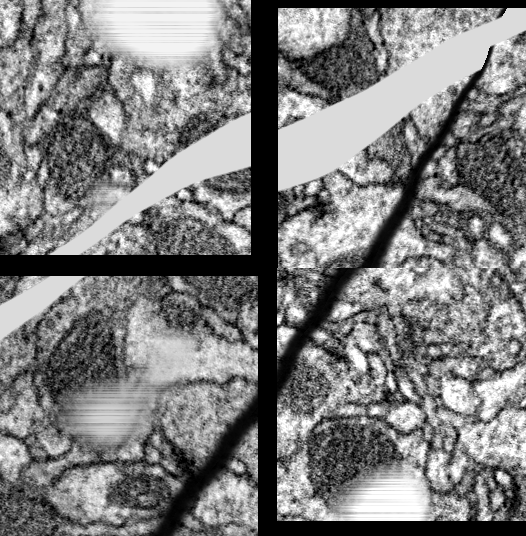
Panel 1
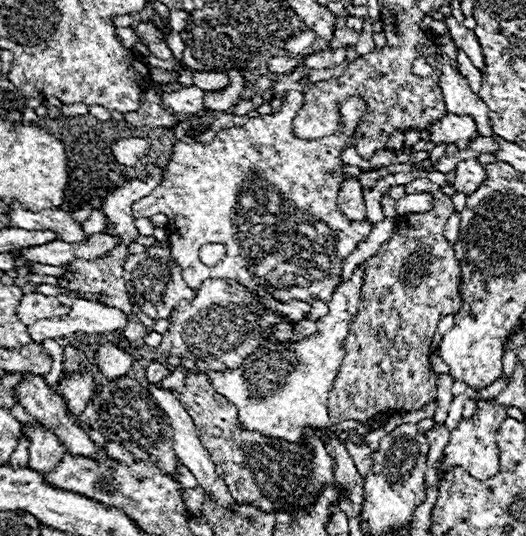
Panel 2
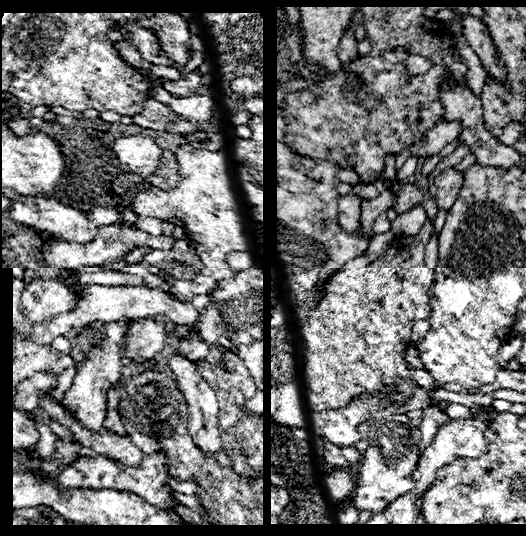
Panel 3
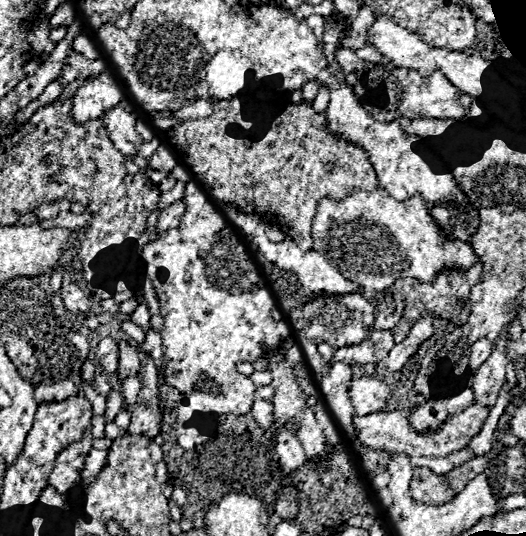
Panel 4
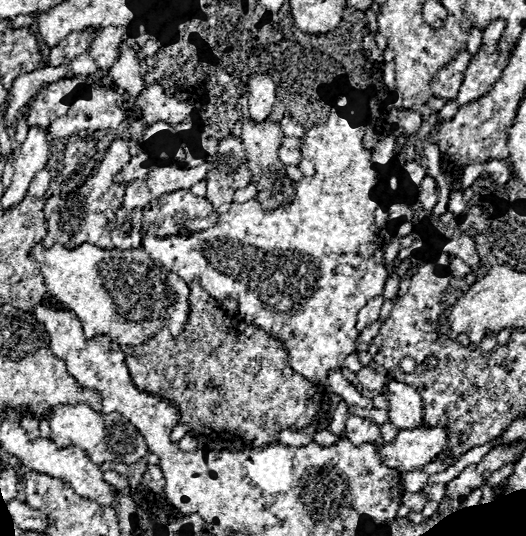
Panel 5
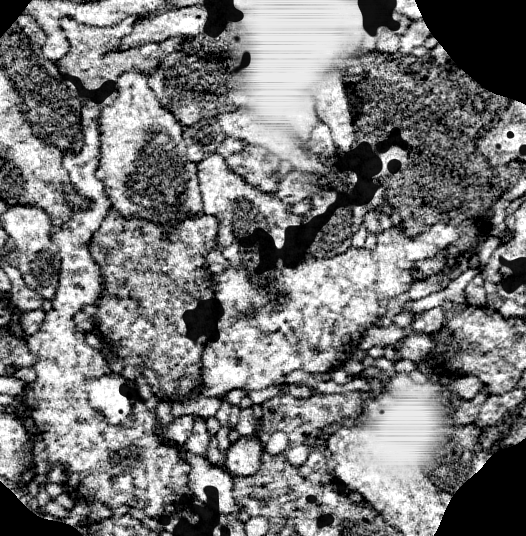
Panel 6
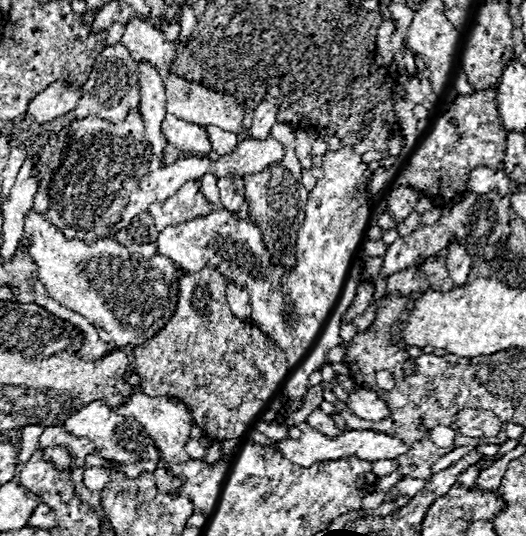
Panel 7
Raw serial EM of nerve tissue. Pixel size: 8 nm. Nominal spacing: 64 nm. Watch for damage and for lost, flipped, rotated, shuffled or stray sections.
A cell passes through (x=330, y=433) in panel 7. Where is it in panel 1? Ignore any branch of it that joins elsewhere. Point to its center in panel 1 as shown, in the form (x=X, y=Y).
(x=408, y=417)

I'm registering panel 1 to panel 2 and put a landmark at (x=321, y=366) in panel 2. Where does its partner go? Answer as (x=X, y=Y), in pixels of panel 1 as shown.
(x=198, y=362)

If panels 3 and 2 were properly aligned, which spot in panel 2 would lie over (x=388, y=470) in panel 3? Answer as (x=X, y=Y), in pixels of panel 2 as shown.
(x=394, y=480)

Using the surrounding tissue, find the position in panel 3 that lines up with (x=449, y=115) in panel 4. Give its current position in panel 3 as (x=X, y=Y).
(x=359, y=490)

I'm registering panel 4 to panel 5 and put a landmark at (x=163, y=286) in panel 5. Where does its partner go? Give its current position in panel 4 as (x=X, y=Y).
(x=345, y=251)

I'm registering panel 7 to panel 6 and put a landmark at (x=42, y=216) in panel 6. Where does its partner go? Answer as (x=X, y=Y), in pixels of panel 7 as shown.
(x=90, y=405)

